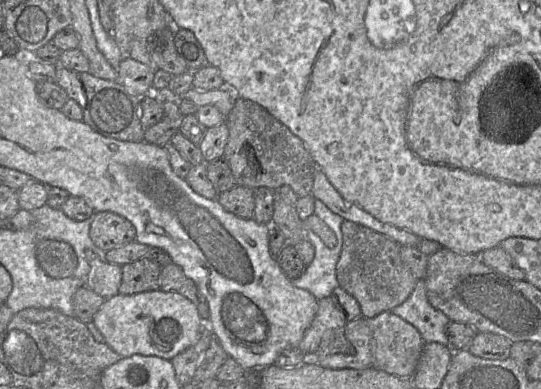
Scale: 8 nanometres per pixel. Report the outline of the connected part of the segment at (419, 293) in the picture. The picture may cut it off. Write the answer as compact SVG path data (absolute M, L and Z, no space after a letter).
M418 280L410 296L391 312L414 326L425 343L437 342L450 347L446 328L451 320L429 303L423 280Z

